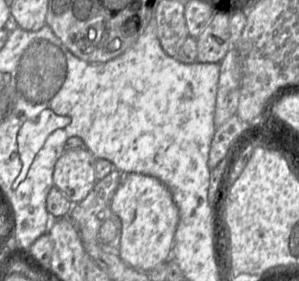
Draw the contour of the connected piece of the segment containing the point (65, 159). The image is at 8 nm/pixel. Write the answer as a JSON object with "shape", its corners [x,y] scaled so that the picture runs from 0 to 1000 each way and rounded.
{"shape":[[[284,523],[214,534],[181,594],[181,665],[258,726],[294,698],[321,648],[318,555]]]}

